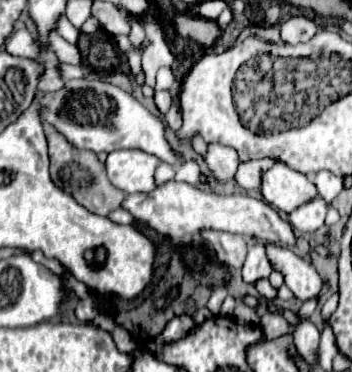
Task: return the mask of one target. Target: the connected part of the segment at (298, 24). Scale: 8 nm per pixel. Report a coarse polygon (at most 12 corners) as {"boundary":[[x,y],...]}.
{"boundary":[[307,17],[281,23],[285,43],[305,43],[317,33]]}

